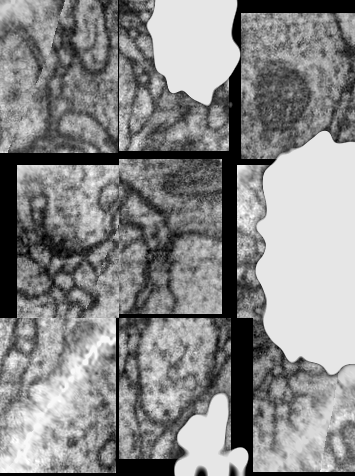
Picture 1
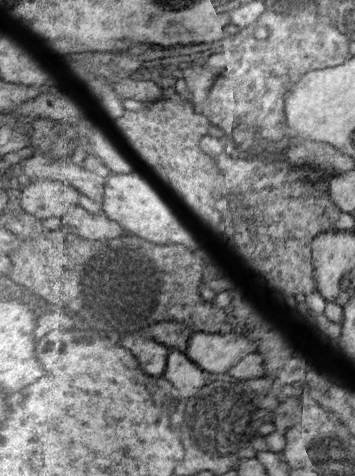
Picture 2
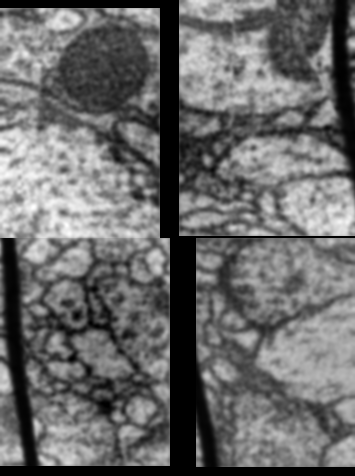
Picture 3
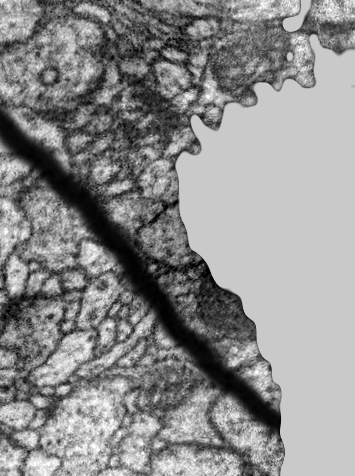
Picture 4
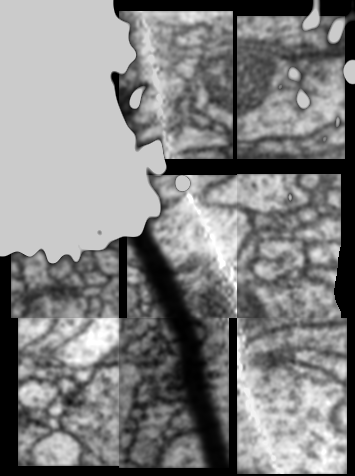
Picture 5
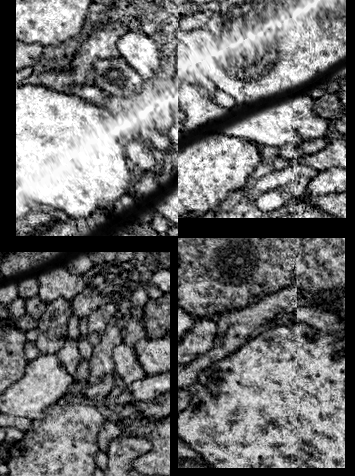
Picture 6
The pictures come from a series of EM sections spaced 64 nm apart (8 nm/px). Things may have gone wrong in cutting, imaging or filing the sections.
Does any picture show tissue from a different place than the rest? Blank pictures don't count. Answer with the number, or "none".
1

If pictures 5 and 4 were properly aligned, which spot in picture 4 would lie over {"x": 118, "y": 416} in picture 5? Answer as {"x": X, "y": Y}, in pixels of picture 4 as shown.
{"x": 93, "y": 424}

